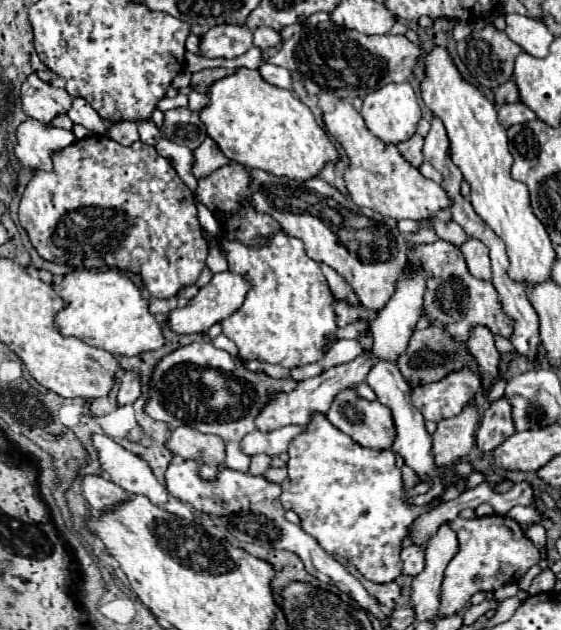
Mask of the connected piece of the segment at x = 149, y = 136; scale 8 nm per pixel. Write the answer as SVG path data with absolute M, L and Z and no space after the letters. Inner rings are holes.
M152 121L138 123L138 131L140 131L140 141L144 141L148 145L156 145L156 141L160 139L160 131L156 129L156 125Z

